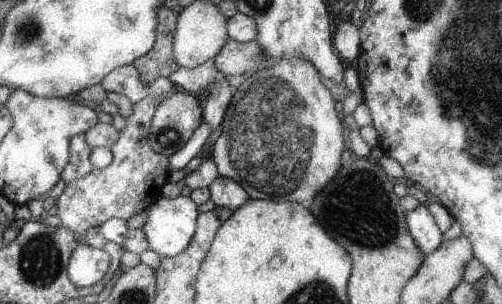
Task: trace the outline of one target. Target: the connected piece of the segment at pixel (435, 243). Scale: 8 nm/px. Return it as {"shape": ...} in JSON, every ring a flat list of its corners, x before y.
{"shape":[[418,205,412,211,404,213,406,217,406,227,410,237,416,241,418,249,422,251,424,257,428,257,430,253,434,253,440,245,442,245,442,231,436,225,434,217,430,215,426,205]]}

